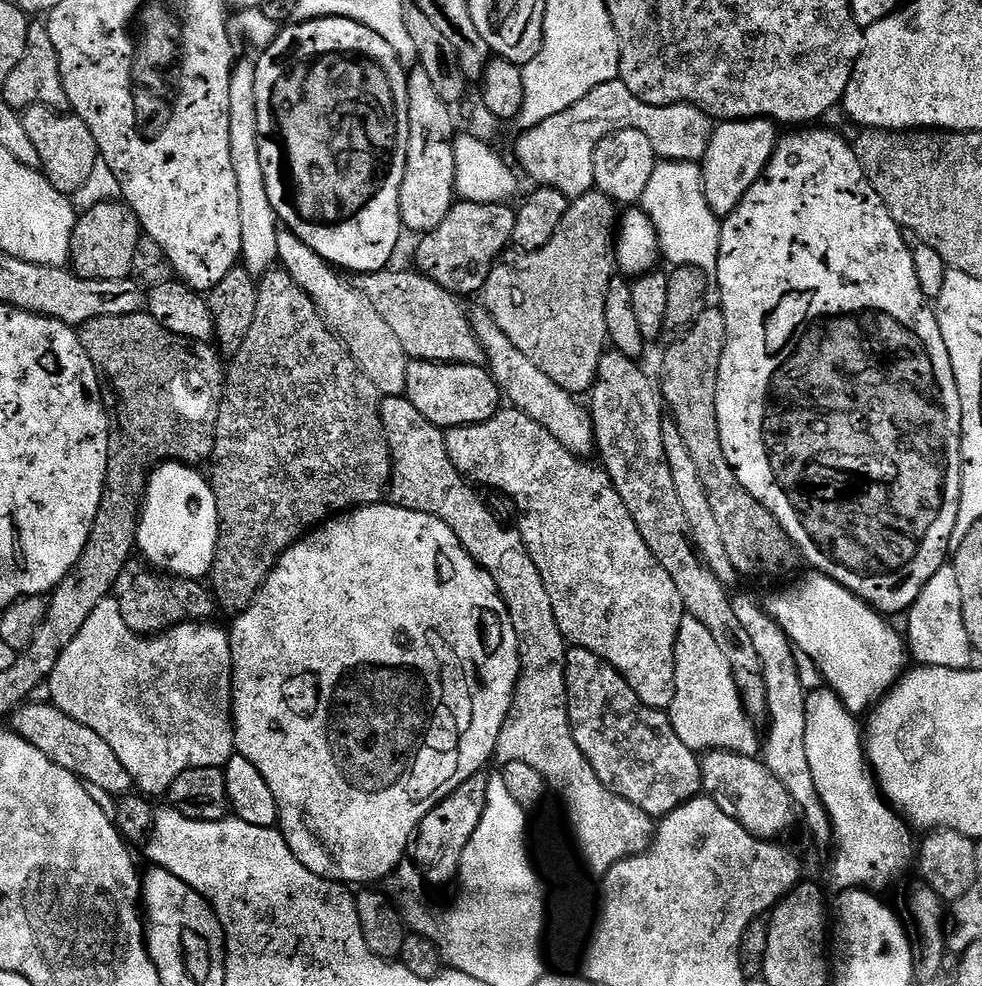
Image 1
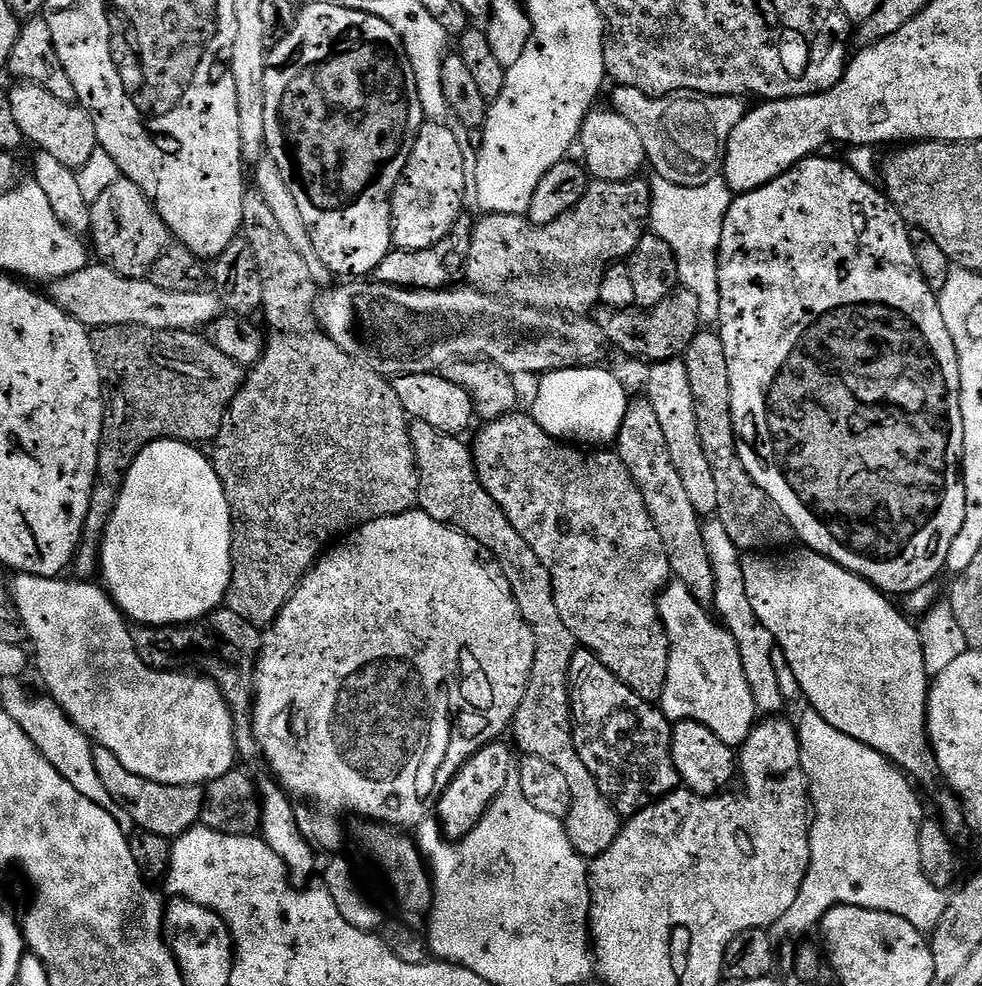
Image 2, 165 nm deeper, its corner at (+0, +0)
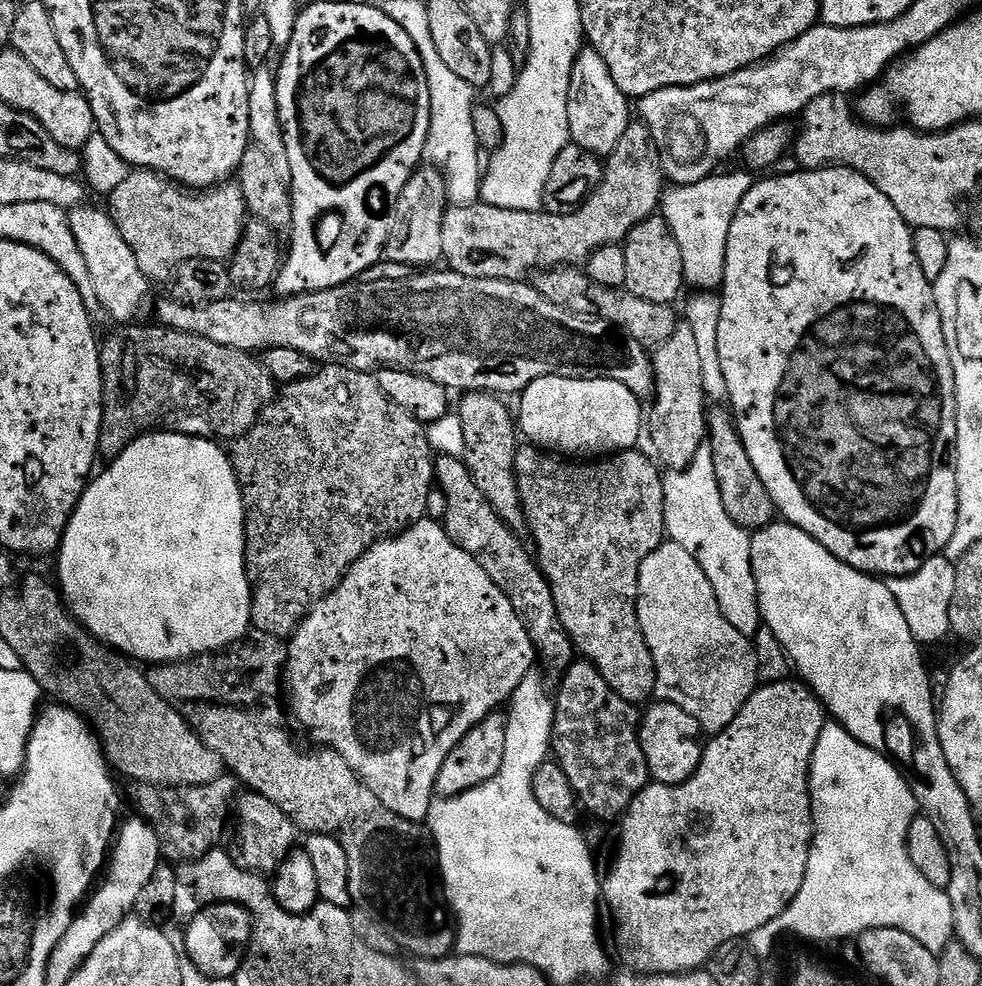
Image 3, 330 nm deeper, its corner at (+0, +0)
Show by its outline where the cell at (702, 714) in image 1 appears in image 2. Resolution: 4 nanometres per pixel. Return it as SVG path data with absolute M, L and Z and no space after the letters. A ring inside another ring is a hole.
M678 582L665 584L658 597L658 607L664 633L668 635L666 686L658 701L660 711L669 722L702 722L702 726L722 738L722 742L734 750L739 749L757 723L758 713L735 638L705 605L698 603L686 586Z

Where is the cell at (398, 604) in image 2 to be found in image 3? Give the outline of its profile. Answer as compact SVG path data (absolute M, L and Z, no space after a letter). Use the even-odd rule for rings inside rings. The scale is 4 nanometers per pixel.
M432 518L411 524L400 535L389 536L387 540L380 540L370 550L366 550L366 554L362 554L352 564L352 569L344 575L339 586L305 616L291 637L287 649L286 680L287 683L288 680L292 683L292 708L296 711L301 726L317 740L317 745L333 748L339 756L346 758L349 766L394 814L417 822L427 821L428 811L436 796L438 770L442 770L442 762L446 762L450 750L454 750L454 746L458 746L458 742L466 738L475 724L480 724L486 717L493 715L500 703L501 707L511 700L518 682L534 666L532 639L522 618L518 618L510 598L506 598L494 578L490 578L490 574L486 574L486 570L478 566L476 559L466 554L466 550L462 550L448 537L443 523Z

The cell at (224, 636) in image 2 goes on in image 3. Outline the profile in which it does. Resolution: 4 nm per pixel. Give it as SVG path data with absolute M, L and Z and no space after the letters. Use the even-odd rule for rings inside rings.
M257 631L251 633L250 640L253 644L244 642L231 650L149 667L146 675L150 686L191 724L200 741L222 758L225 769L245 789L270 798L301 833L332 836L340 843L348 856L347 895L352 896L351 903L379 918L397 946L403 951L405 948L412 958L422 960L443 960L453 955L458 928L442 891L438 857L427 827L394 814L333 748L320 746L315 749L317 752L303 752L292 741L280 709L282 665L288 659L285 641L274 634Z

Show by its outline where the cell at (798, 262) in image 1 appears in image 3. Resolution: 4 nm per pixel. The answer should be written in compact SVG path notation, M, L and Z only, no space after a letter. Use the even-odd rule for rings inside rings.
M825 166L815 170L796 170L793 176L780 176L777 180L764 180L753 183L752 189L742 198L742 206L738 206L738 214L734 214L734 222L730 222L730 238L726 242L726 274L724 286L719 293L720 317L718 318L718 358L722 358L722 374L726 378L726 390L728 391L727 403L736 421L736 429L742 438L742 446L746 446L746 454L750 454L750 462L754 462L754 470L758 470L758 478L766 486L770 498L776 504L776 511L787 523L798 526L810 534L834 558L846 562L854 570L866 572L869 576L877 578L891 578L914 575L928 559L941 555L944 547L954 538L954 526L958 526L958 486L956 485L956 387L954 386L954 370L950 362L950 354L946 346L946 338L942 330L942 322L938 314L936 299L932 293L934 284L922 274L922 266L918 266L918 258L914 258L914 246L912 245L913 229L908 227L907 222L894 210L894 202L874 186L874 182L867 180L860 172L854 172L850 168L837 168Z

